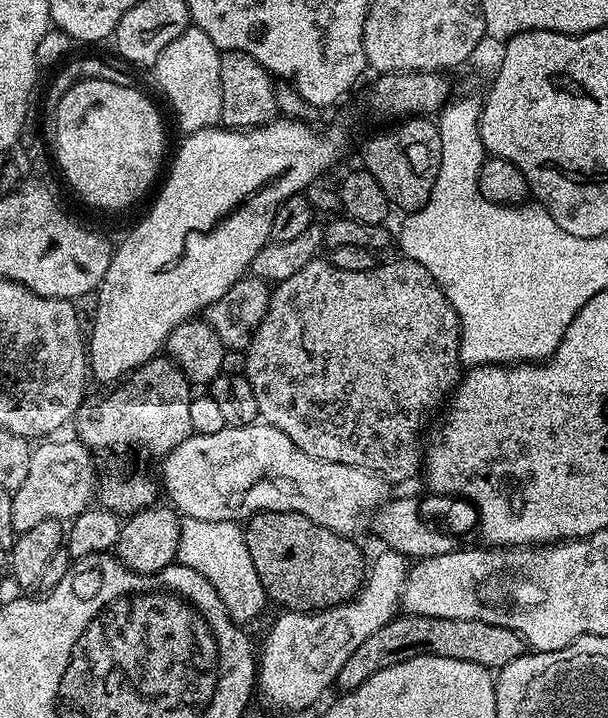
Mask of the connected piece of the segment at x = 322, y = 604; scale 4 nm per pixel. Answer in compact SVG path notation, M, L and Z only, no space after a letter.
M258 512L247 517L243 525L247 549L250 550L251 561L258 572L267 599L272 604L294 612L320 612L323 608L333 608L351 600L364 585L366 575L366 559L360 553L355 539L339 536L329 528L318 526L310 518L297 512Z

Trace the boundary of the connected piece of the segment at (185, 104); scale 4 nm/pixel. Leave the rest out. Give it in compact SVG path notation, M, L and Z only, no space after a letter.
M189 26L162 54L154 65L156 84L164 91L181 133L197 132L220 124L222 114L222 53L203 30Z

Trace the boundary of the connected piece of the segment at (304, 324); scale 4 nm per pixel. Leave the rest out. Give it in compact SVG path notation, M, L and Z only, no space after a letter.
M328 258L306 262L306 266L298 270L298 274L293 274L271 289L266 314L244 352L244 375L247 376L250 386L254 386L254 399L258 402L259 419L263 423L282 430L282 434L286 434L286 438L290 438L290 442L294 442L298 450L306 450L306 454L314 458L364 468L389 482L408 480L415 472L417 475L421 471L422 440L420 444L419 432L423 430L428 415L435 410L436 403L440 399L443 401L455 389L462 375L460 319L454 306L450 306L438 282L430 278L430 270L426 270L426 266L407 258L399 259L392 260L389 264L377 263L376 267L370 270L338 270L338 266L334 266Z

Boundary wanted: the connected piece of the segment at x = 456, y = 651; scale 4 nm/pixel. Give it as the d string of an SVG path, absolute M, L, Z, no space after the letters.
M397 615L382 630L370 634L350 658L346 658L342 670L338 670L335 687L341 693L352 692L370 674L378 674L378 670L386 670L386 666L394 666L398 662L406 662L406 658L419 656L437 656L438 658L458 658L462 662L474 662L489 670L499 670L505 664L514 662L514 658L525 655L524 638L514 630L506 630L506 626L494 626L481 620L466 618L430 618L429 616Z

